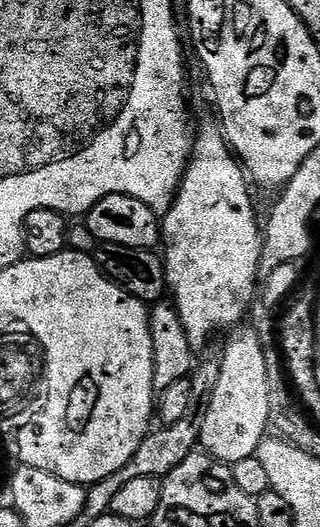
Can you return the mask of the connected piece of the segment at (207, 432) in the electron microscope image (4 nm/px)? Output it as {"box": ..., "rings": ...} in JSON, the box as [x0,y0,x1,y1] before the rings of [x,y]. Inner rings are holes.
{"box":[200,325,271,465],"rings":[[[253,325],[245,326],[238,326],[230,334],[234,335],[230,337],[225,352],[220,352],[219,381],[215,381],[215,389],[204,404],[205,411],[201,415],[200,446],[213,458],[230,465],[243,461],[243,457],[256,455],[271,427],[271,396],[263,345],[259,345],[256,328]]]}

